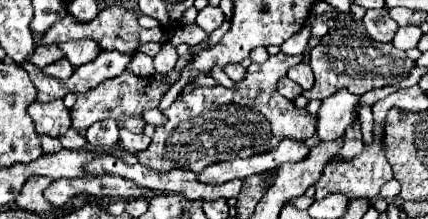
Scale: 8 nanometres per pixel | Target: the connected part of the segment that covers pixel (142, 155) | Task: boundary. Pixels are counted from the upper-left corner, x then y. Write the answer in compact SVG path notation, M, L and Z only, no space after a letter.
M269 55L263 65L251 63L243 81L235 83L235 89L213 85L183 93L165 111L167 123L155 129L153 141L145 151L129 153L123 147L117 149L121 155L131 155L155 171L189 169L199 173L203 167L219 161L231 161L237 157L247 159L267 153L285 137L305 141L317 131L317 115L295 107L293 101L287 101L277 93L277 81L287 75L289 67L297 63L301 63L301 55Z

